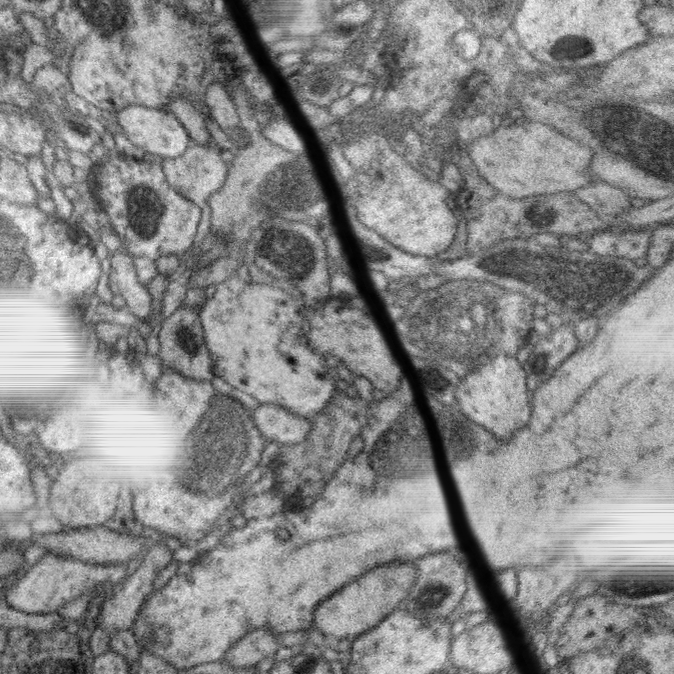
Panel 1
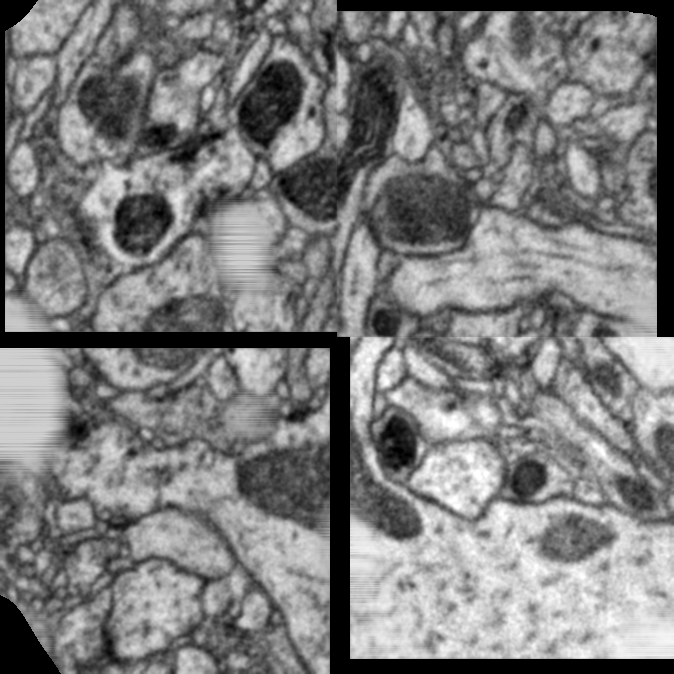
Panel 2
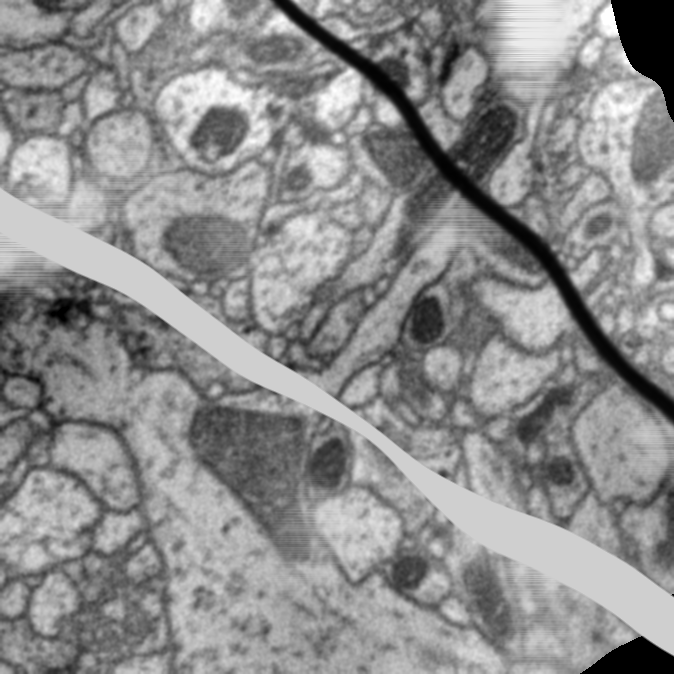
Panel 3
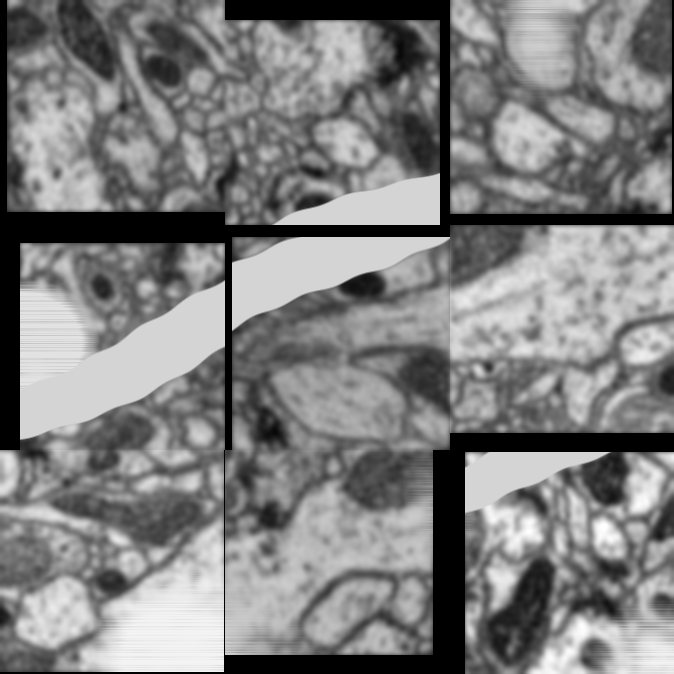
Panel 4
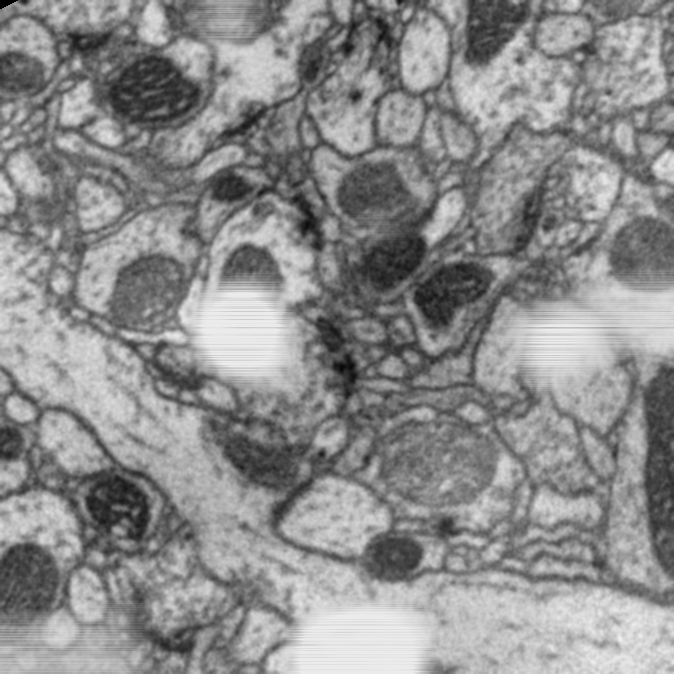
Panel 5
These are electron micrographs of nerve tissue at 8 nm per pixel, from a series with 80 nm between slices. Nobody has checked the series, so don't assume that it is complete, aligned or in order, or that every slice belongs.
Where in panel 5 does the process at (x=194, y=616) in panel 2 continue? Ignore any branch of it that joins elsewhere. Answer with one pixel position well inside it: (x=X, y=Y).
(x=19, y=576)

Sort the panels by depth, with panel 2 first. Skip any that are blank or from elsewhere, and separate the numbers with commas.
2, 3, 4, 1, 5

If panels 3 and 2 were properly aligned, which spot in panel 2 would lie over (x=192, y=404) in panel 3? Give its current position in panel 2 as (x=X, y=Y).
(x=227, y=461)

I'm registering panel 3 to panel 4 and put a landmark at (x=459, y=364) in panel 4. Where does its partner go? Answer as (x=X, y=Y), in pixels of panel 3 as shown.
(x=146, y=532)

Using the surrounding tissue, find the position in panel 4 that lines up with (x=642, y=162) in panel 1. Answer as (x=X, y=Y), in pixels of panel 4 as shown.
(x=445, y=412)

